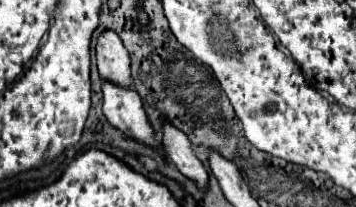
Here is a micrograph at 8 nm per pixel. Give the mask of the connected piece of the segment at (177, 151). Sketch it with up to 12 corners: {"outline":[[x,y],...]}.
{"outline":[[166,123],[166,155],[200,191],[208,171],[194,155],[190,139]]}

